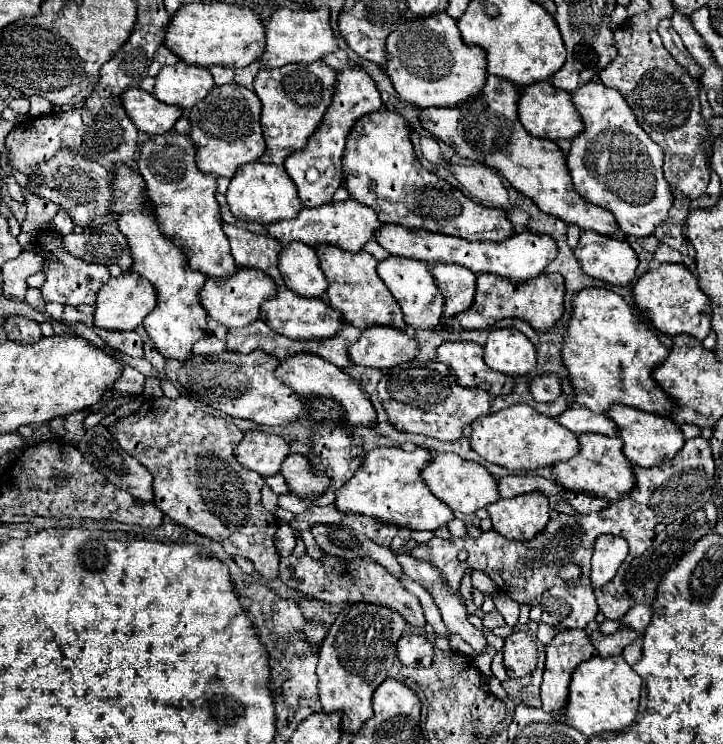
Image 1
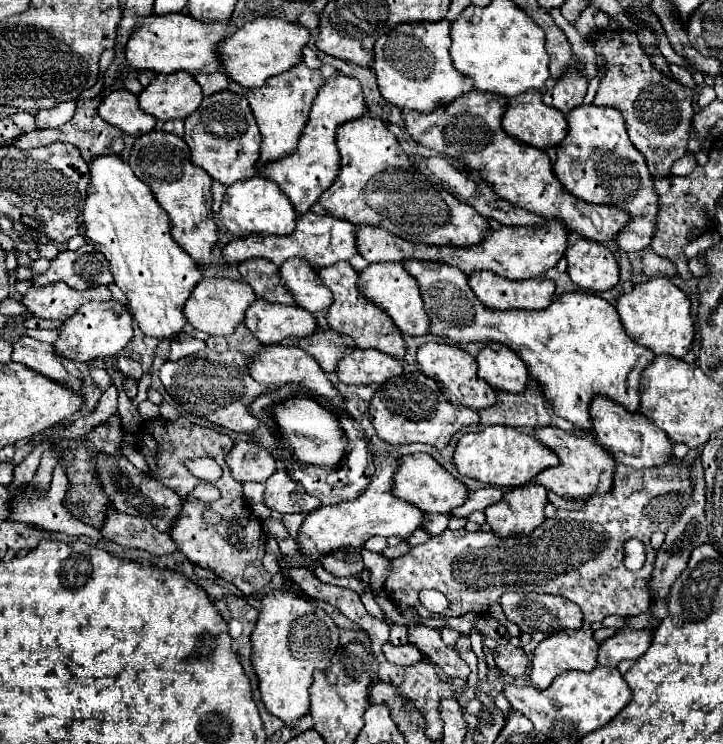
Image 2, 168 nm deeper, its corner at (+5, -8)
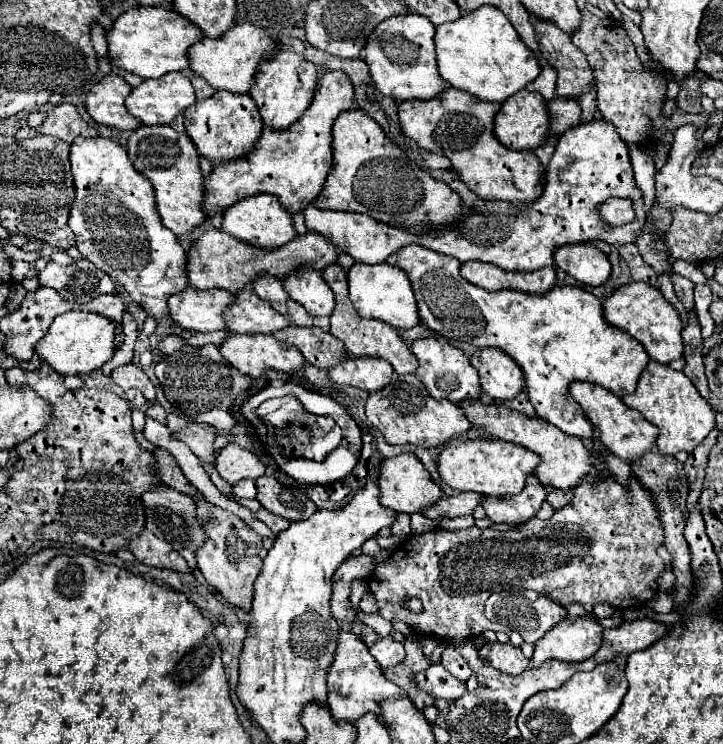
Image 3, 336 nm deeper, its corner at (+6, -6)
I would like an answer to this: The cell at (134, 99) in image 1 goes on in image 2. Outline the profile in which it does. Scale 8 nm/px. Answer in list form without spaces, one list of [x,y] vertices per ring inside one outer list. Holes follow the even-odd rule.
[[[112,90],[102,98],[102,104],[98,108],[98,114],[102,120],[114,124],[124,134],[130,136],[142,136],[156,128],[156,118],[146,114],[138,98],[128,90]]]

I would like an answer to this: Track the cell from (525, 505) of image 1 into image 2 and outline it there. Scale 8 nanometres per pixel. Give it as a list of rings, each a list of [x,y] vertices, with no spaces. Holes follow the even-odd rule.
[[[530,482],[522,488],[514,488],[500,500],[484,510],[486,522],[498,536],[518,536],[530,534],[536,526],[540,526],[544,516],[544,506],[548,504],[546,488],[538,482]]]

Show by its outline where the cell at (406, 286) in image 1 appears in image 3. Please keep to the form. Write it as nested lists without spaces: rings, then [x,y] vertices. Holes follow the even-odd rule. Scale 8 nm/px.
[[[355,262],[347,270],[347,284],[349,284],[349,298],[361,318],[381,320],[399,330],[407,330],[419,324],[419,312],[411,290],[411,282],[401,268],[391,266],[387,262],[381,262],[377,266],[365,266],[361,262]]]

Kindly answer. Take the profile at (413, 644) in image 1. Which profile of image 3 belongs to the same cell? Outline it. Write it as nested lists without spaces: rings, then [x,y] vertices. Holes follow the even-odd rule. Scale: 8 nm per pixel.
[[[391,636],[379,638],[369,650],[371,650],[373,658],[375,658],[383,668],[395,666],[395,664],[399,664],[399,662],[405,660],[403,644],[401,644],[401,642],[395,642]]]

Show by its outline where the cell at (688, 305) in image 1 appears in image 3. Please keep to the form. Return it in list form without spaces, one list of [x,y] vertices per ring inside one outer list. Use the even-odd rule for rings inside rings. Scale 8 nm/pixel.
[[[629,282],[629,284],[617,288],[603,302],[603,316],[611,326],[625,330],[629,336],[639,340],[653,360],[657,360],[661,364],[669,364],[671,360],[677,360],[683,356],[681,318],[679,318],[677,310],[663,298],[663,294],[657,288],[653,288],[651,284]]]

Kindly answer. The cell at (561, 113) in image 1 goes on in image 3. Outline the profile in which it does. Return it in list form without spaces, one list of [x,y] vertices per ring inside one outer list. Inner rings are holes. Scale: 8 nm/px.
[[[521,90],[521,92],[513,94],[513,98],[507,98],[501,104],[501,110],[495,114],[493,126],[495,126],[493,134],[503,146],[507,146],[511,150],[535,150],[537,146],[547,142],[547,132],[549,132],[547,102],[537,92]]]

